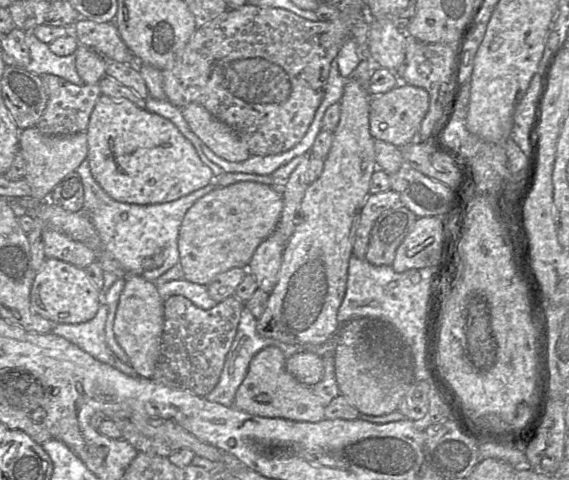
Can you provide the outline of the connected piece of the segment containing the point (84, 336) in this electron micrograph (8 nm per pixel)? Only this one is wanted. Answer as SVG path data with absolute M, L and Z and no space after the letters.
M101 302L96 315L91 320L76 324L56 324L51 333L65 338L96 360L108 364L128 376L137 377L138 375L131 365L122 362L106 343L107 315L108 307Z

